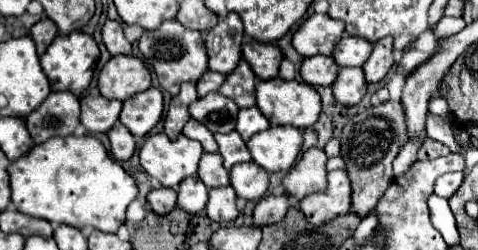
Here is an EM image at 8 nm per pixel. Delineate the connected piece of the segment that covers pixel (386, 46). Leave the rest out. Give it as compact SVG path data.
M385 37L383 41L375 43L375 49L373 49L371 57L363 65L367 83L383 81L385 75L389 73L389 69L393 67L393 63L395 63L395 59L393 59L393 39Z

